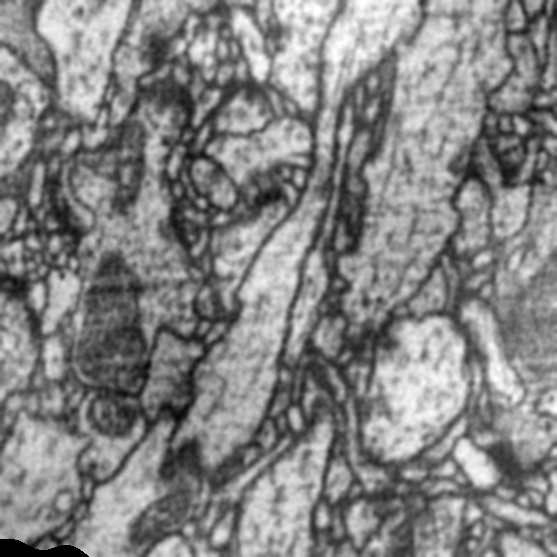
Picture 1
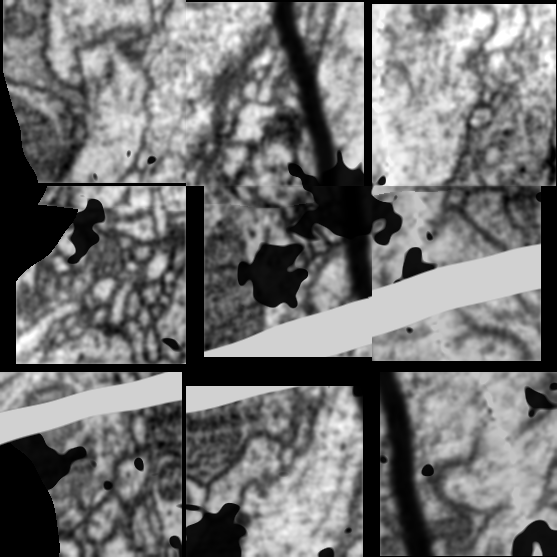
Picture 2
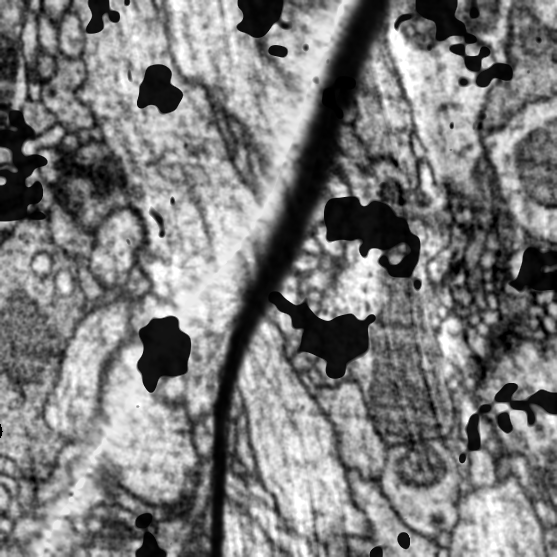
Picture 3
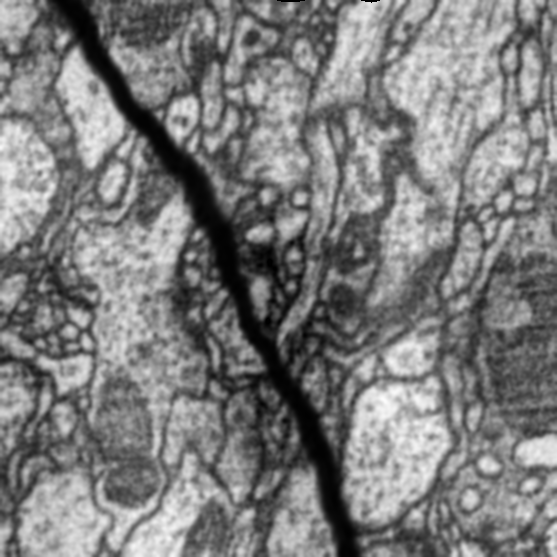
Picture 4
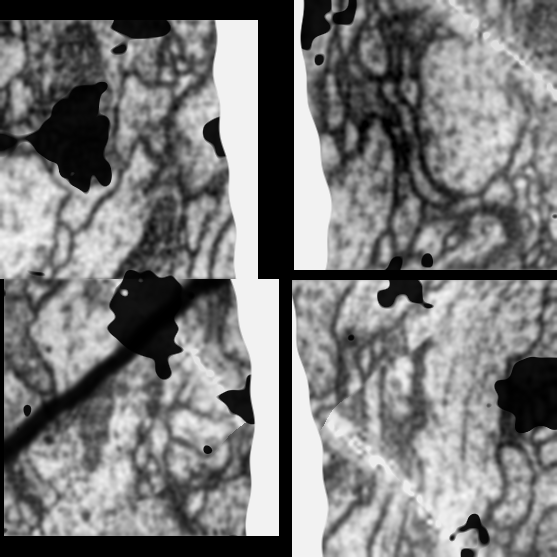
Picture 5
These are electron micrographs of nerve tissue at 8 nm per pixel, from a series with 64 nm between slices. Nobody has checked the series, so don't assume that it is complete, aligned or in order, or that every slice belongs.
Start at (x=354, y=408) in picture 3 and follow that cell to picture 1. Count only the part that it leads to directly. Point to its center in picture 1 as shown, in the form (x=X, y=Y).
(x=167, y=387)

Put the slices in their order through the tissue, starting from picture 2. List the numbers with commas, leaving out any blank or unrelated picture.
2, 3, 1, 5, 4

